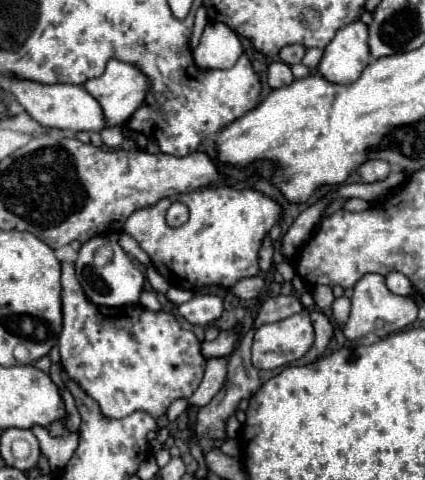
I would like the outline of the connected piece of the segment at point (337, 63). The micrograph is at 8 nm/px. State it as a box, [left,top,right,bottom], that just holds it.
[318,19,370,83]

